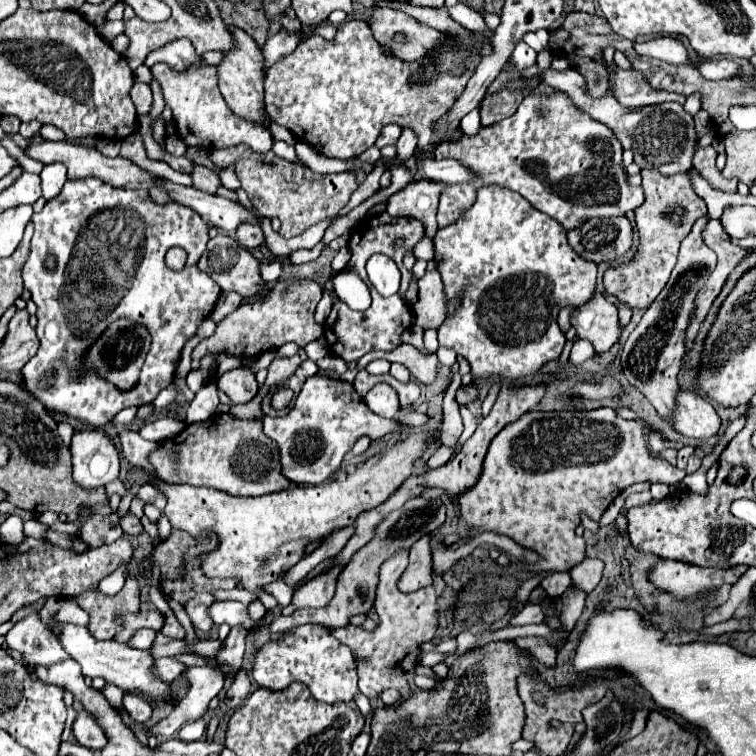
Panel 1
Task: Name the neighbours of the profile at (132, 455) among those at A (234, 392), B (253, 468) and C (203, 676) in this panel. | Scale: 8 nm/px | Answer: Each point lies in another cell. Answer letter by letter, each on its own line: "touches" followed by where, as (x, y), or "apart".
A: apart
B: touches (149, 462)
C: apart

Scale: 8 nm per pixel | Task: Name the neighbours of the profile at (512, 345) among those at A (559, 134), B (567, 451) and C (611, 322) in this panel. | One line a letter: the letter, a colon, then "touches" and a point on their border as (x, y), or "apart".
A: touches (515, 191)
B: apart
C: touches (585, 301)

